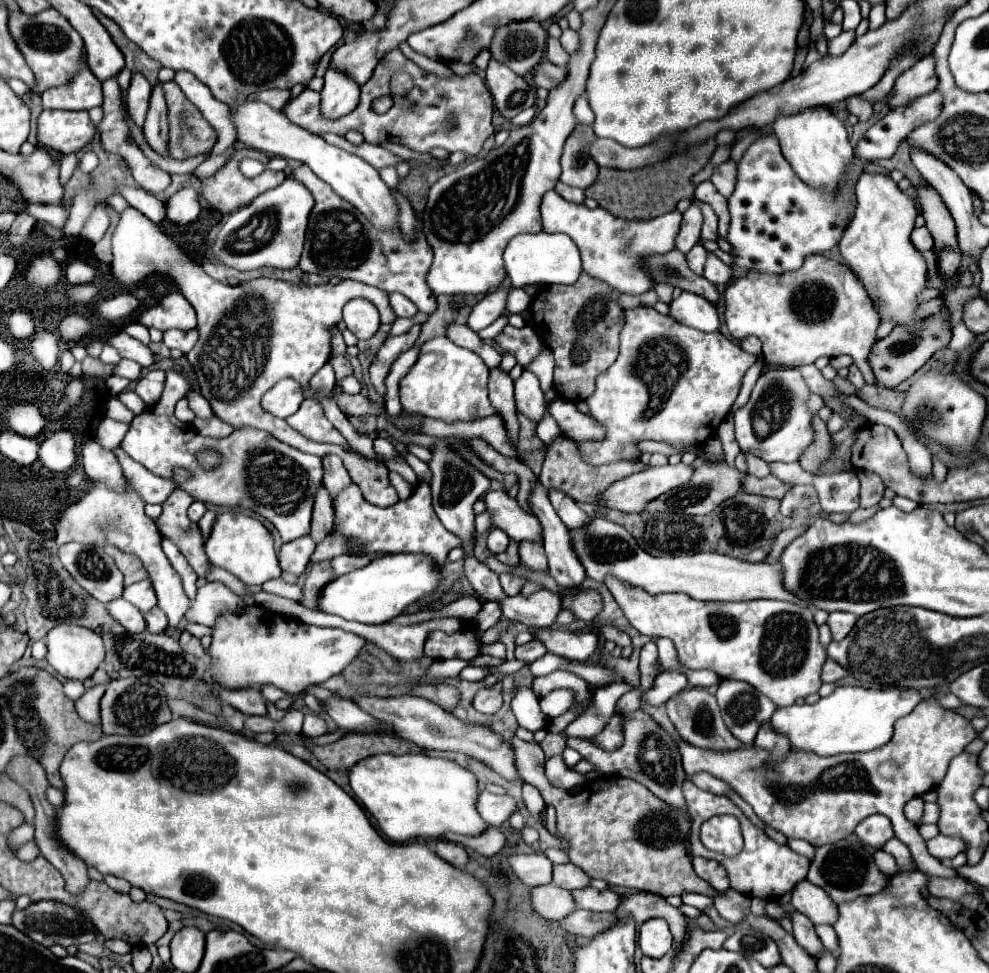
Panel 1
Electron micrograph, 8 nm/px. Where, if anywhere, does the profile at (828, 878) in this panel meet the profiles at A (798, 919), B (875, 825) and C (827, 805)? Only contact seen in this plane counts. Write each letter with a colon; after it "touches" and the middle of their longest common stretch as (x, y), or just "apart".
A: apart
B: touches (863, 842)
C: touches (834, 841)

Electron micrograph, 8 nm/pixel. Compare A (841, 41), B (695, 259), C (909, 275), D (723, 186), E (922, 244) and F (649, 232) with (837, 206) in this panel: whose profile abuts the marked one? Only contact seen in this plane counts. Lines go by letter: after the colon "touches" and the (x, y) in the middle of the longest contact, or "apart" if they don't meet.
A: apart
B: apart
C: touches (851, 218)
D: touches (736, 181)
E: apart
F: apart

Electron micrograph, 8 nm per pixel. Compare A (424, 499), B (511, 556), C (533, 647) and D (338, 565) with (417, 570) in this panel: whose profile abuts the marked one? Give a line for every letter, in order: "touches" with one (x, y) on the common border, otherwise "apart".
A: touches (409, 553)
B: apart
C: apart
D: touches (354, 569)

